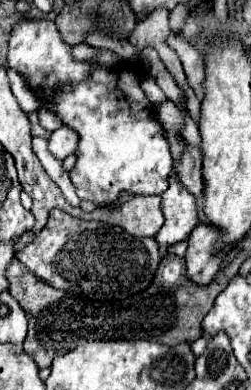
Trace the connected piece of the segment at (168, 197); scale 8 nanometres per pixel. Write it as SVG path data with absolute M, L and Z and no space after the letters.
M170 175L170 187L162 193L162 211L166 223L156 235L156 241L162 249L184 241L198 225L196 201L190 191L180 185L176 175Z

